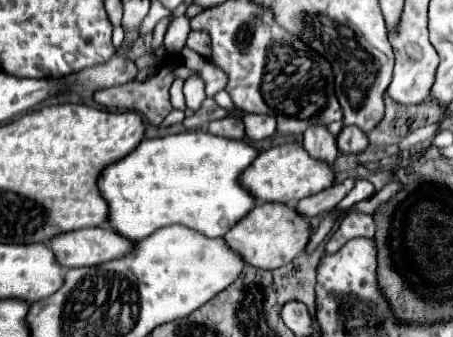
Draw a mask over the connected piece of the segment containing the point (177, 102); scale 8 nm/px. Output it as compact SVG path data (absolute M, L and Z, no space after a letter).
M177 78L171 86L171 104L177 110L185 110L185 98L183 98L183 80Z

